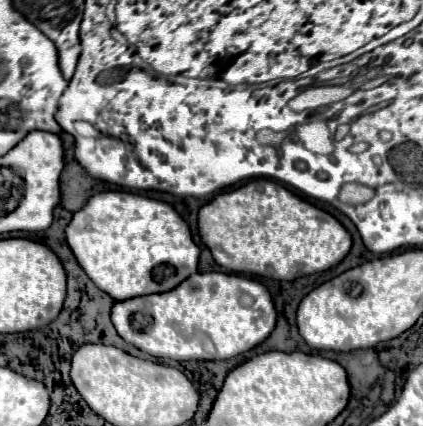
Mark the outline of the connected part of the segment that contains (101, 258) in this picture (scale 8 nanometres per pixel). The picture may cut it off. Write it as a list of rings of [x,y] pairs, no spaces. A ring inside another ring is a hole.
[[[127,191],[93,195],[65,229],[67,243],[87,277],[115,301],[165,293],[197,271],[199,247],[171,205]]]

